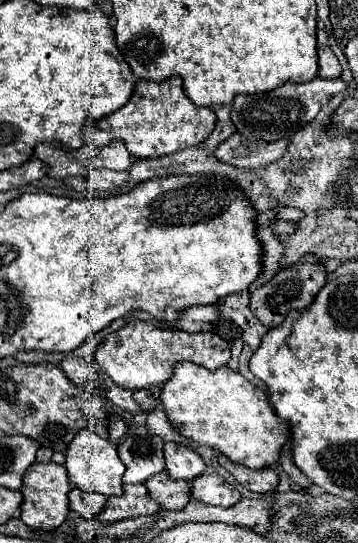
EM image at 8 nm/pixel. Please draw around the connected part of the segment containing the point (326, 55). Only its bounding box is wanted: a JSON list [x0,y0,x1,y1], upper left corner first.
[318,21,342,79]

